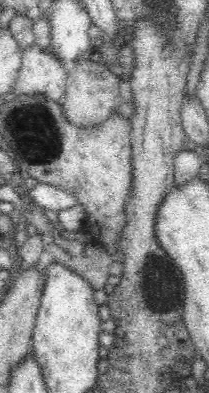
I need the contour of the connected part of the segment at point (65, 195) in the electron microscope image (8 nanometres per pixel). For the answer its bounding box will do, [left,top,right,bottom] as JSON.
[25,182,77,211]

